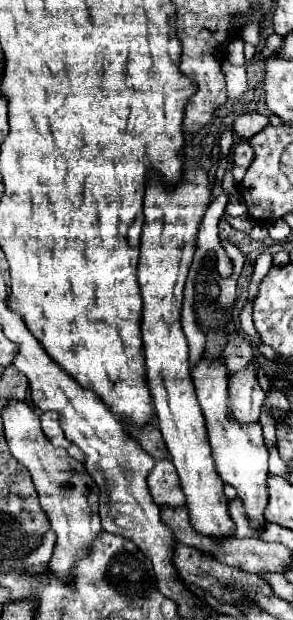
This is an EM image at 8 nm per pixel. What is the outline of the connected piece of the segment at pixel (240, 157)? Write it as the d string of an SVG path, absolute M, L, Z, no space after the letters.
M237 143L233 147L233 163L235 165L241 165L241 167L249 167L249 163L253 163L253 149L249 143Z

